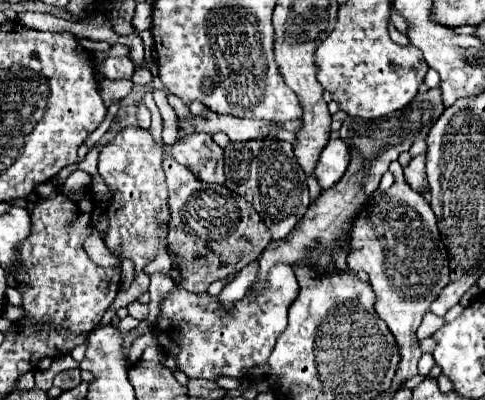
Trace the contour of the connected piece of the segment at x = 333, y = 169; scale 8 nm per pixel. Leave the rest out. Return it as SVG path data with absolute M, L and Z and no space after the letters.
M329 140L329 144L323 148L319 162L315 166L315 176L321 190L329 190L341 180L343 172L347 170L347 160L349 160L349 150L345 142Z

